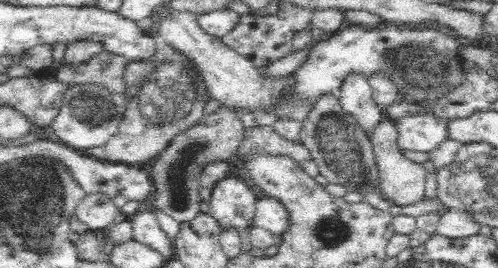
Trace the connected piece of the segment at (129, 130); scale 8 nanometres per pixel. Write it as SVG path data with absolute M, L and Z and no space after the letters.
M162 43L150 59L128 60L124 80L127 107L120 131L105 145L85 151L96 159L140 165L158 156L178 135L198 125L206 115L206 99L211 95L198 75L198 68L170 44Z

